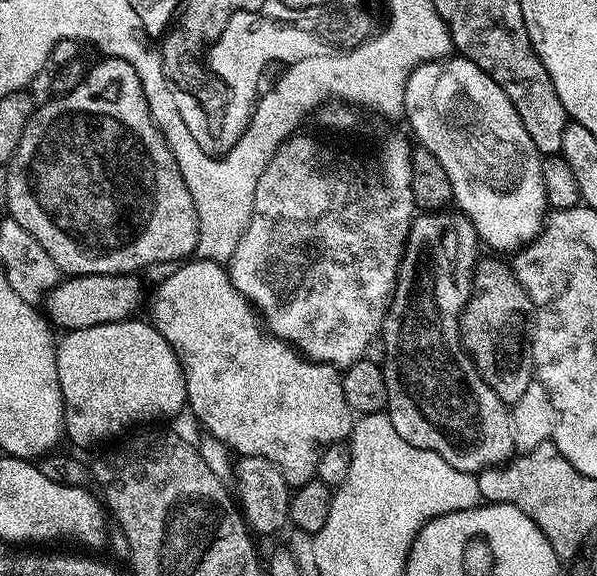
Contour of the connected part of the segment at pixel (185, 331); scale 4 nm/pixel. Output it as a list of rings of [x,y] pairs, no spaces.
[[[189,259],[178,264],[174,273],[169,273],[157,285],[157,290],[153,293],[153,302],[149,305],[148,320],[171,343],[175,355],[181,364],[181,370],[185,372],[185,399],[188,412],[193,412],[197,416],[197,421],[206,429],[208,436],[214,441],[222,441],[228,449],[241,457],[262,457],[272,463],[283,475],[283,479],[291,487],[306,485],[317,476],[319,459],[323,456],[323,451],[332,445],[340,445],[352,434],[355,424],[355,414],[353,408],[347,403],[343,396],[343,383],[341,373],[334,366],[324,365],[322,361],[310,361],[308,357],[302,355],[294,349],[288,341],[282,341],[279,337],[274,337],[268,332],[259,316],[256,308],[249,304],[249,300],[231,283],[229,270],[220,261],[203,261],[200,259]]]

